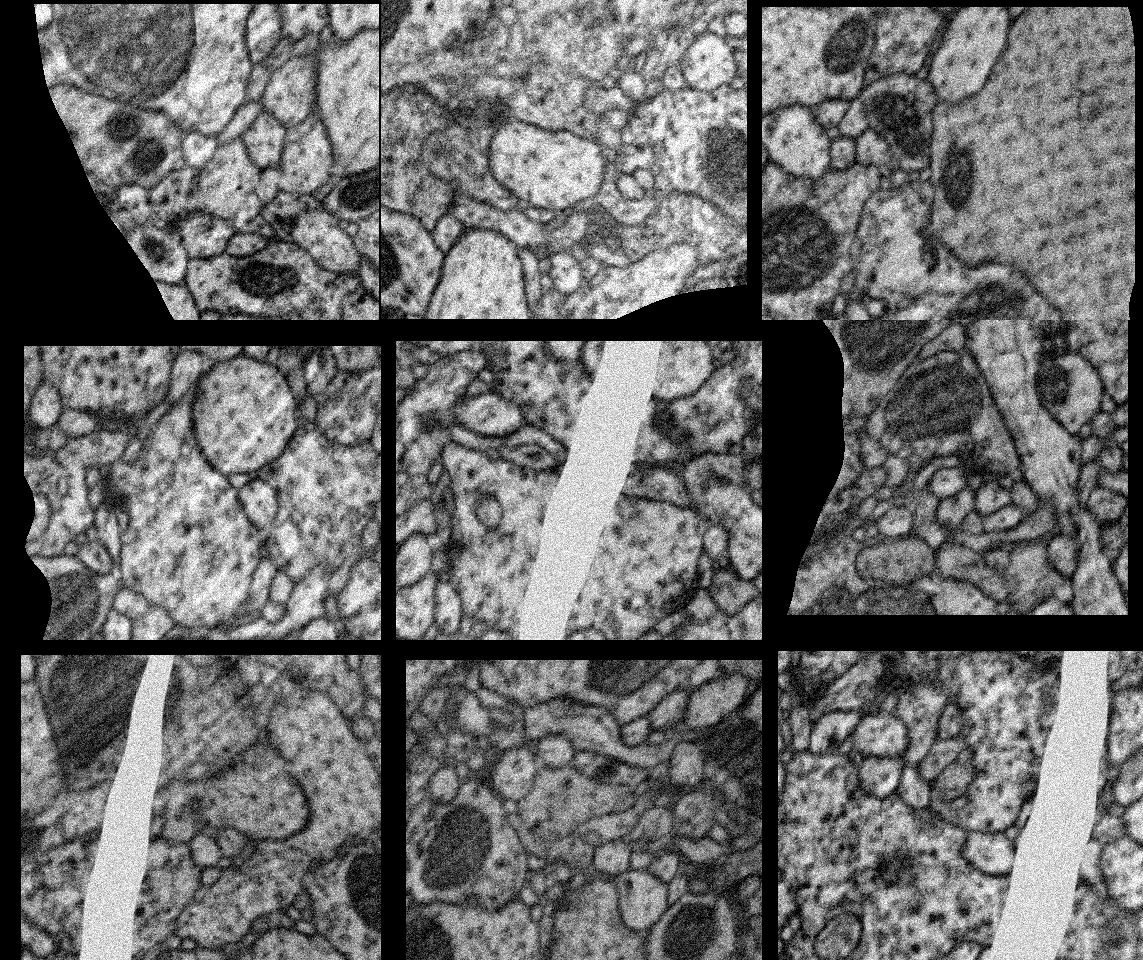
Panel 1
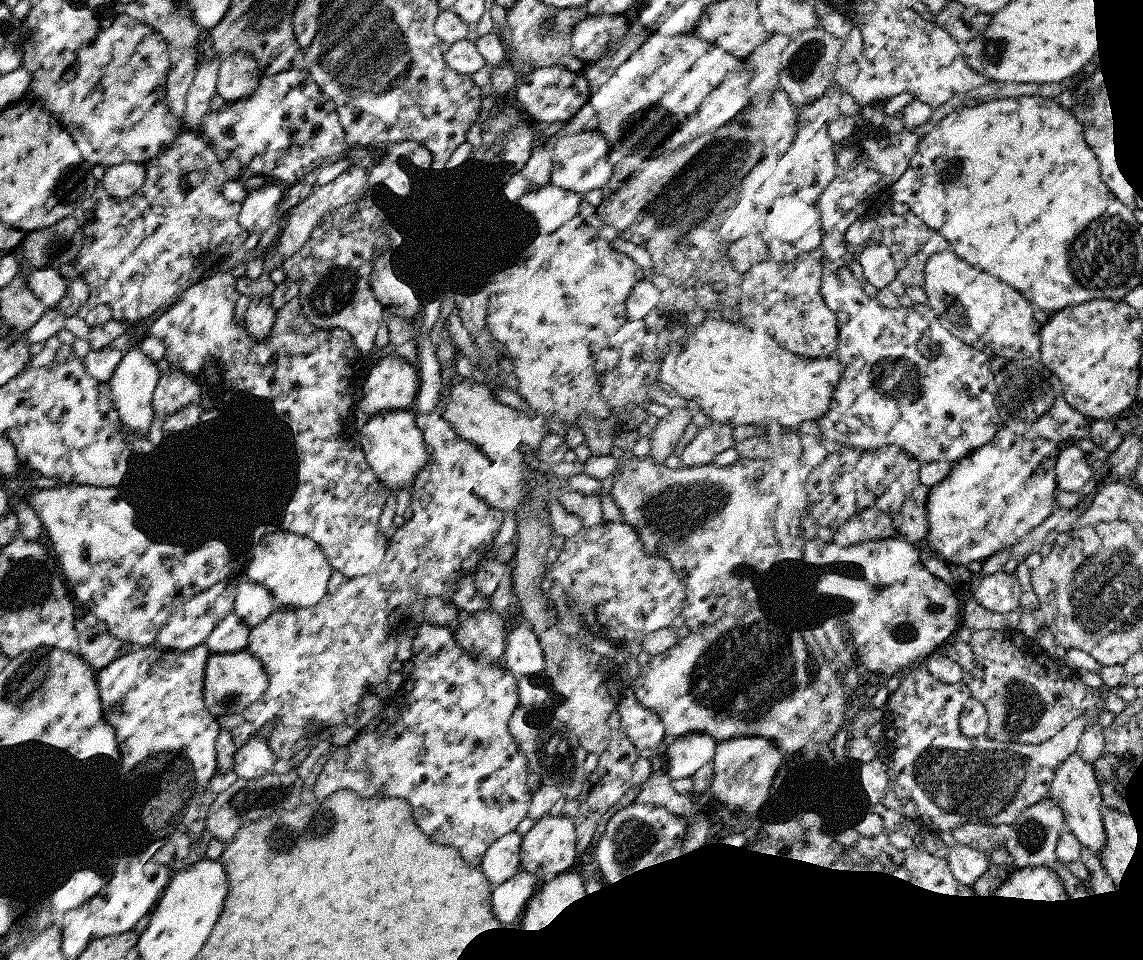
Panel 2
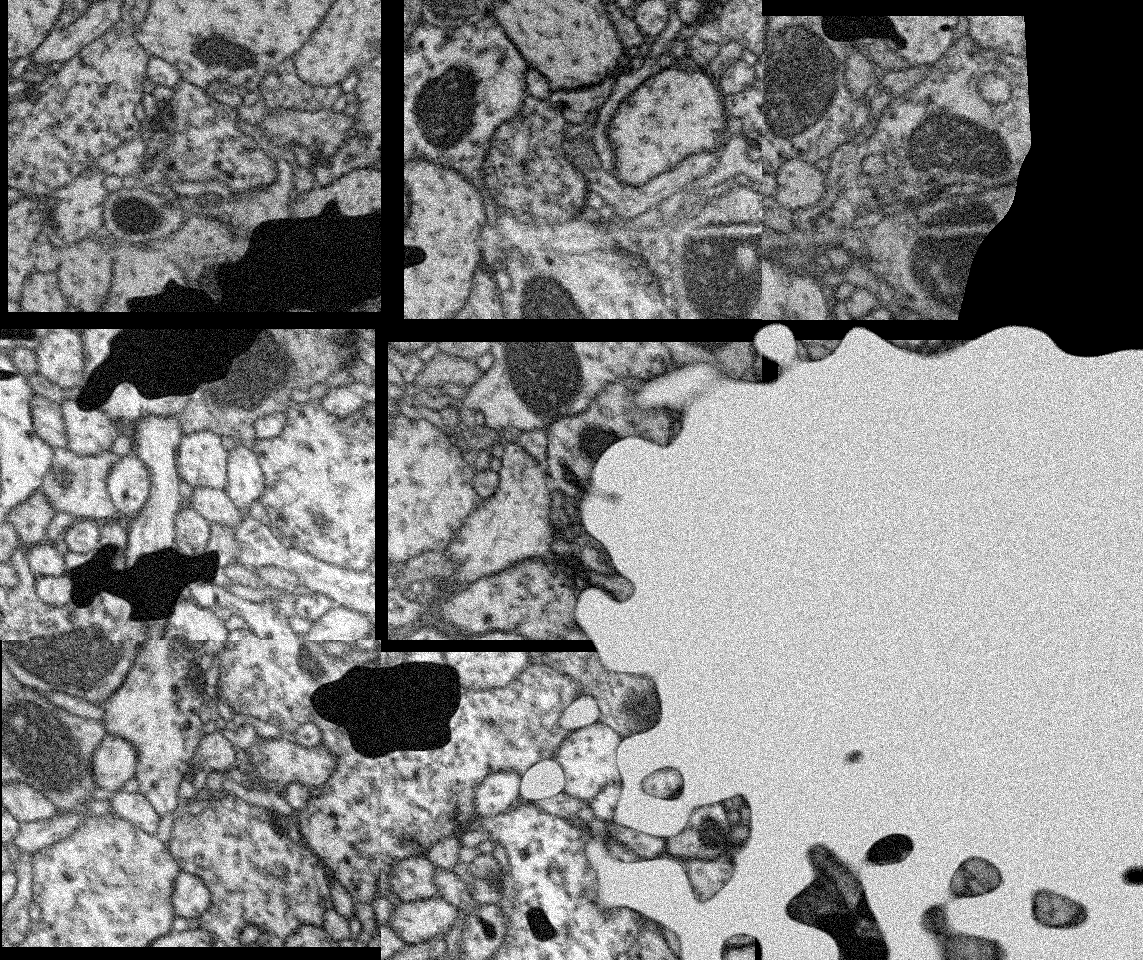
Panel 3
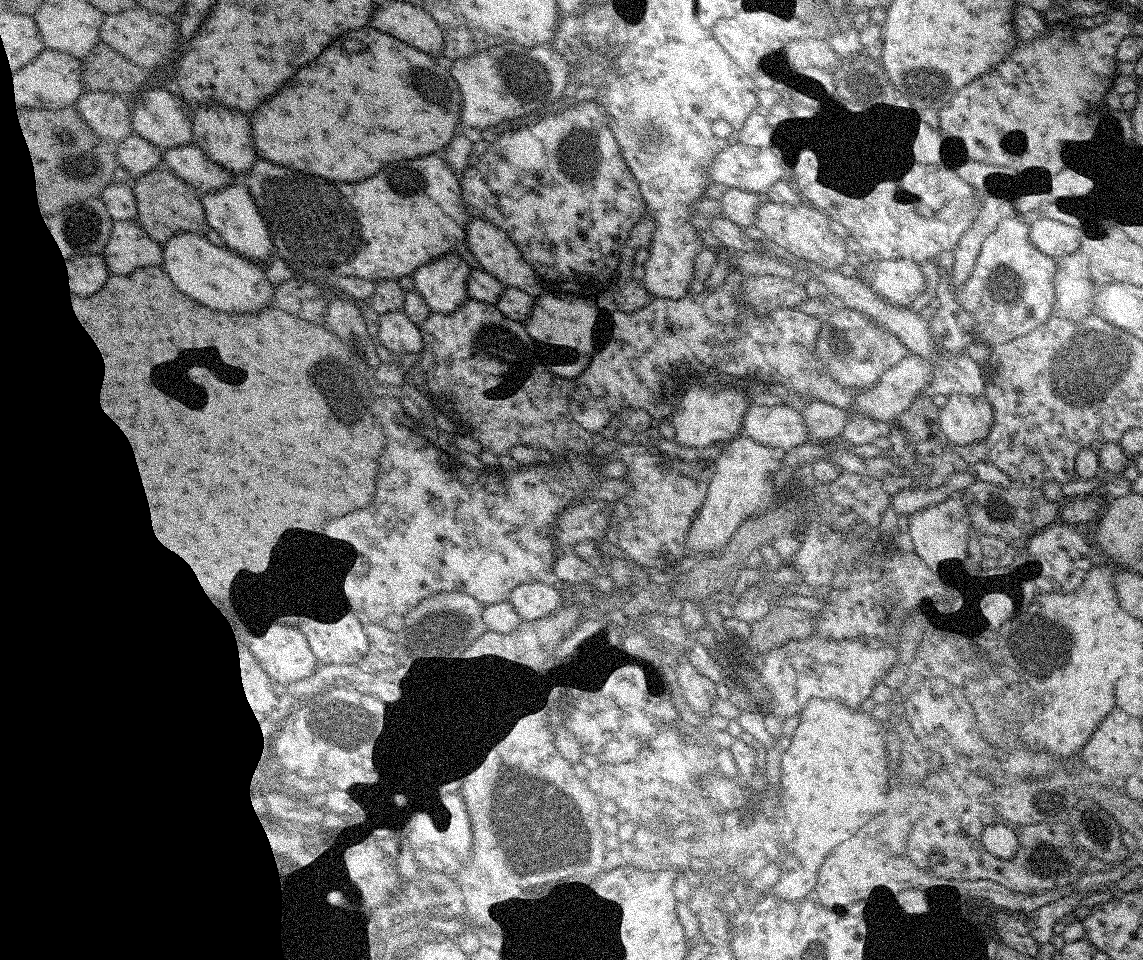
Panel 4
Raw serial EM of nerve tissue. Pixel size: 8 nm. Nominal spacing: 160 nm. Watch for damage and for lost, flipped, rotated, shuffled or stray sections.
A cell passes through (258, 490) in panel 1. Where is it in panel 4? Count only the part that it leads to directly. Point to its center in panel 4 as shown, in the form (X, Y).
(924, 142)

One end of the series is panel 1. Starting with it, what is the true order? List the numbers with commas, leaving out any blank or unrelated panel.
1, 3, 2, 4

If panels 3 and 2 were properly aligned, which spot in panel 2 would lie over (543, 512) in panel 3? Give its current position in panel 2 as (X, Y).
(532, 521)

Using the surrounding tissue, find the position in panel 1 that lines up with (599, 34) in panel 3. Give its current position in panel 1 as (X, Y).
(515, 265)

